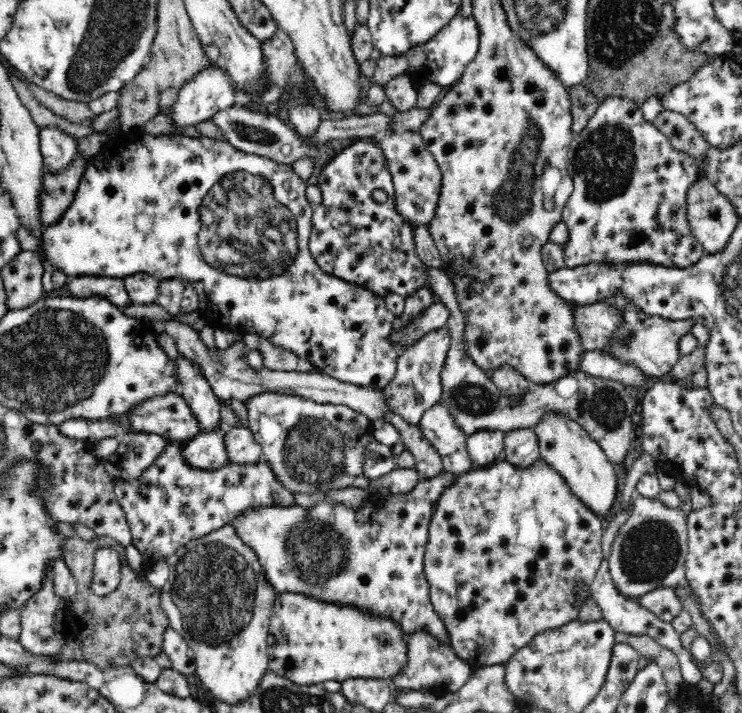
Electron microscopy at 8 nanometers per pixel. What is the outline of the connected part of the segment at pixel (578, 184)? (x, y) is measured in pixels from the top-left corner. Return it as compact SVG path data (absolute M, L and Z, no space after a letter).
M606 97L599 101L596 112L588 119L586 126L574 134L568 154L567 154L567 171L573 180L573 191L570 198L566 201L566 206L562 210L561 222L568 228L568 242L562 247L564 253L564 267L574 269L578 266L585 266L591 262L608 262L608 263L639 263L648 262L666 268L686 269L695 266L700 258L705 256L704 248L694 239L689 228L685 196L688 187L697 181L700 174L693 164L693 160L683 151L676 150L668 137L660 129L656 128L651 122L646 120L642 112L641 105L634 100L624 100L620 97Z

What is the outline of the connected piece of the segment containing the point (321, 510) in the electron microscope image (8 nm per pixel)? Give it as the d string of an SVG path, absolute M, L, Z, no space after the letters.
M442 472L440 476L421 480L410 493L393 495L390 502L381 506L370 499L358 510L326 500L318 502L312 510L304 510L297 504L248 510L232 525L238 536L257 554L264 574L276 592L302 593L326 602L356 605L368 613L396 619L407 635L424 629L449 645L446 629L429 599L429 586L423 572L431 516L440 493L452 481L455 481L454 474Z

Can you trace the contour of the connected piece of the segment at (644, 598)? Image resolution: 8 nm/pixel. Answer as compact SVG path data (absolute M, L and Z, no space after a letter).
M662 587L636 598L637 603L655 614L662 622L671 623L683 610L672 587Z

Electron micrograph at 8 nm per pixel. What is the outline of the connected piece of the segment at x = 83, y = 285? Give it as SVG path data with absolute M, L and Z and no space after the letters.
M70 277L66 288L68 288L68 297L88 298L90 296L101 296L120 308L130 304L124 282L120 278Z

